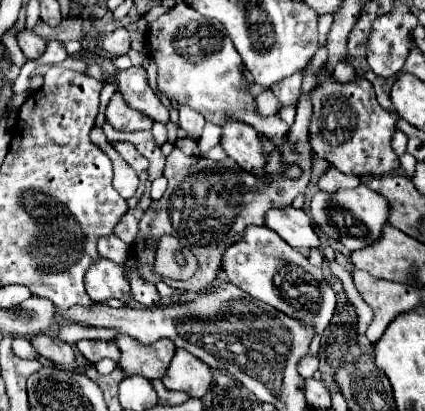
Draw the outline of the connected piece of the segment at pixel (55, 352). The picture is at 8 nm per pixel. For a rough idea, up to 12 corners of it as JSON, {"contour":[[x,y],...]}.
{"contour":[[55,337],[31,339],[35,351],[53,365],[71,367],[73,347]]}

